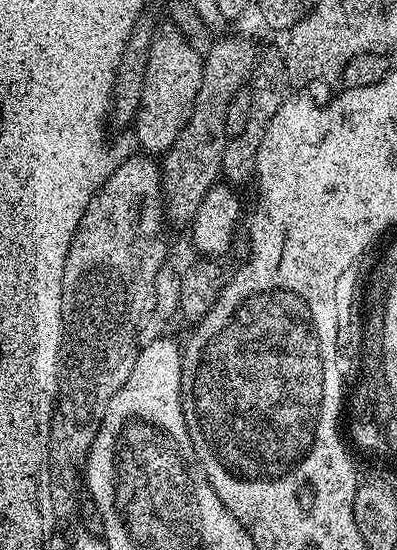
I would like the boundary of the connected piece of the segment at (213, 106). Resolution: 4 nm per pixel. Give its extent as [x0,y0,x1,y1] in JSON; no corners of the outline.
[160,37,260,226]

